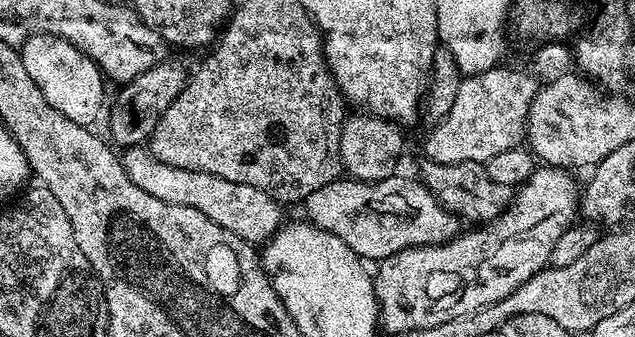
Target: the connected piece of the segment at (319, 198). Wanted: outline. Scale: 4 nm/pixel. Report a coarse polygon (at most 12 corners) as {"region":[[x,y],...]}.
{"region":[[419,179],[314,190],[307,223],[365,262],[462,231]]}

